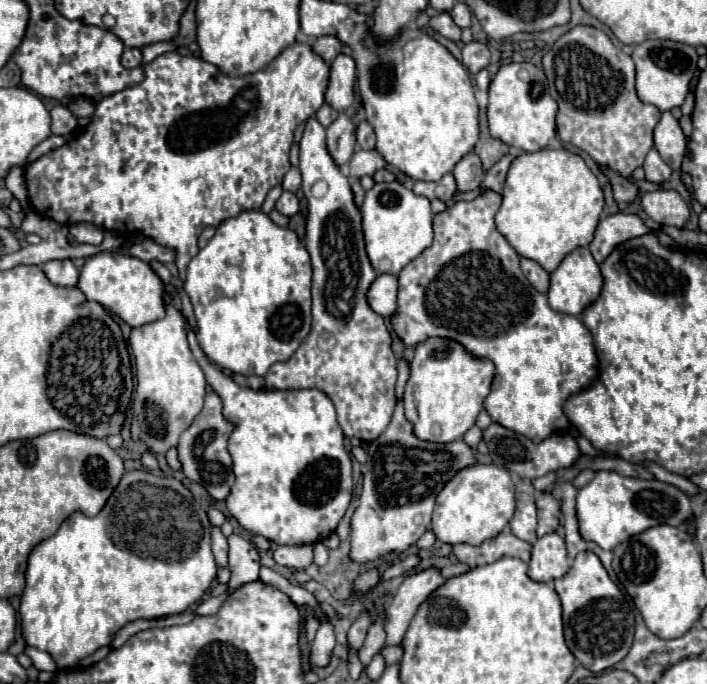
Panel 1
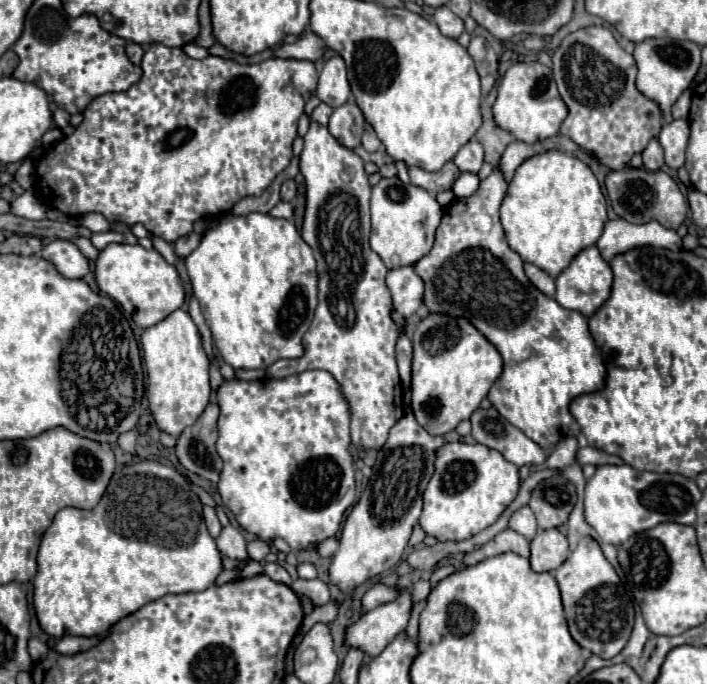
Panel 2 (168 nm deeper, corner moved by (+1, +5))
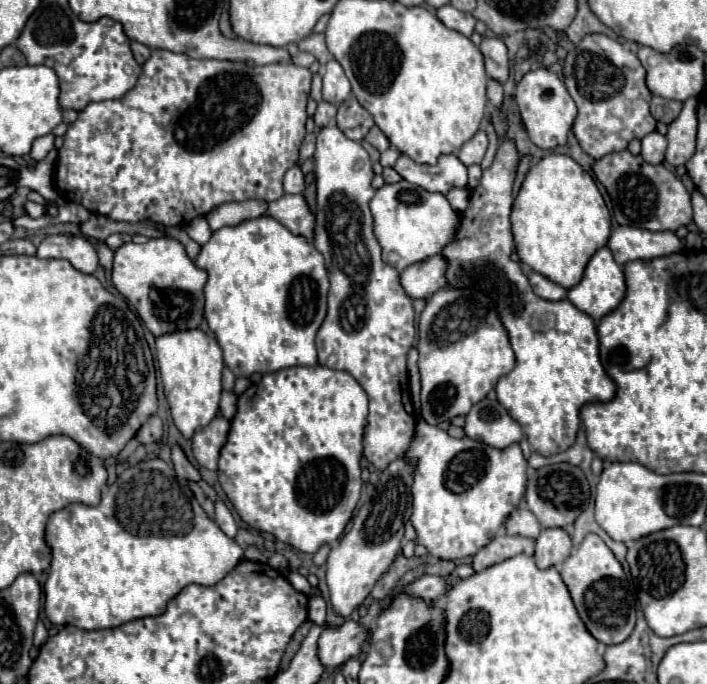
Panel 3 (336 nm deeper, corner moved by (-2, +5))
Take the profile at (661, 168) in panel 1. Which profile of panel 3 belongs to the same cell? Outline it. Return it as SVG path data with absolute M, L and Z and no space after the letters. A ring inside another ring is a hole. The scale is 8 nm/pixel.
M651 132L643 140L643 150L641 156L649 164L661 164L665 160L665 148L667 148L667 138L659 132Z

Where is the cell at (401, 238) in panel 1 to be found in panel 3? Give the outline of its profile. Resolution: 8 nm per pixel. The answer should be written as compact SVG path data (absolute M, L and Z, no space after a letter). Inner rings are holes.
M407 180L379 188L371 200L371 212L373 230L377 242L381 244L383 260L399 272L415 262L439 254L449 244L449 240L453 240L461 220L443 194L427 192L415 184L409 184Z

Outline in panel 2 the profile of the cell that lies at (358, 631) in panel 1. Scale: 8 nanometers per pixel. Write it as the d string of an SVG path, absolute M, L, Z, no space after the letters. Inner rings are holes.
M374 584L364 596L362 596L362 614L370 612L372 608L384 604L384 602L390 602L396 598L396 590L390 588L390 586L384 586L384 584Z

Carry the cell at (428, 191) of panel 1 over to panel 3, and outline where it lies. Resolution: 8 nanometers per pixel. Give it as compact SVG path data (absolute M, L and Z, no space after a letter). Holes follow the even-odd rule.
M401 154L393 166L403 180L425 188L427 192L447 194L453 188L467 188L467 166L457 160L453 154L445 154L437 160L437 164L417 164L409 156Z

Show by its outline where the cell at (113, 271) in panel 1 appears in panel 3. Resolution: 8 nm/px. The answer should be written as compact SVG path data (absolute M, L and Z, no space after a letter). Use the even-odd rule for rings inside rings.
M151 238L145 244L123 244L115 252L115 262L113 262L113 284L115 288L129 300L131 306L139 312L141 320L149 328L153 336L163 336L169 332L179 332L179 330L193 330L199 328L203 322L203 306L205 306L205 296L203 288L207 284L207 272L203 268L197 268L195 262L187 256L185 246L173 238Z

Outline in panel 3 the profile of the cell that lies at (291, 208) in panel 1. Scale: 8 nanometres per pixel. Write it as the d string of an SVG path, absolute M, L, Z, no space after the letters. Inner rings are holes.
M295 164L283 176L283 190L289 194L299 194L303 192L303 188L305 188L305 178L303 178L301 168Z

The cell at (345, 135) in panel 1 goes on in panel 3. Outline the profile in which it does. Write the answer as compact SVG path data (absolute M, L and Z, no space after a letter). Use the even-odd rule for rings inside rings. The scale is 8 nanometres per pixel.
M351 96L351 98L347 98L347 100L339 106L339 110L337 110L337 126L339 126L339 130L341 130L347 138L361 142L361 140L367 136L369 128L373 126L373 118L371 118L371 114L357 102L357 98Z

